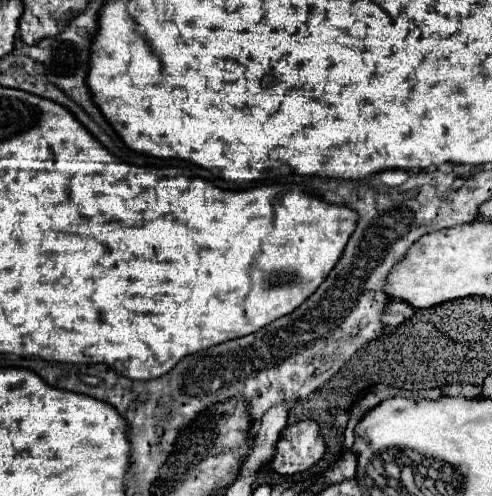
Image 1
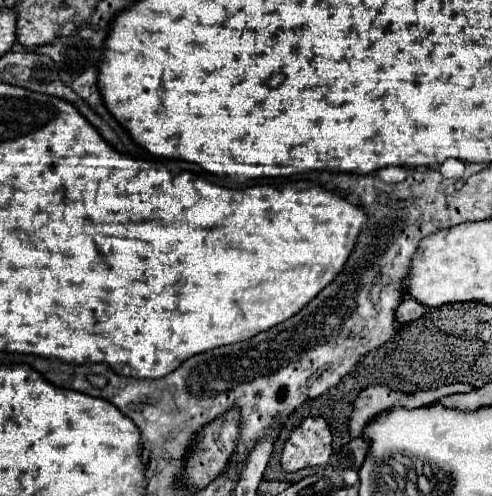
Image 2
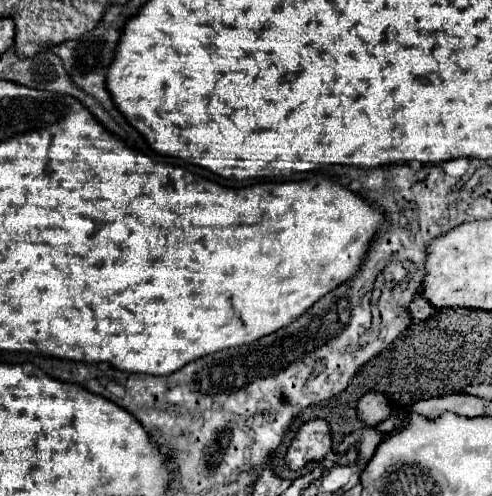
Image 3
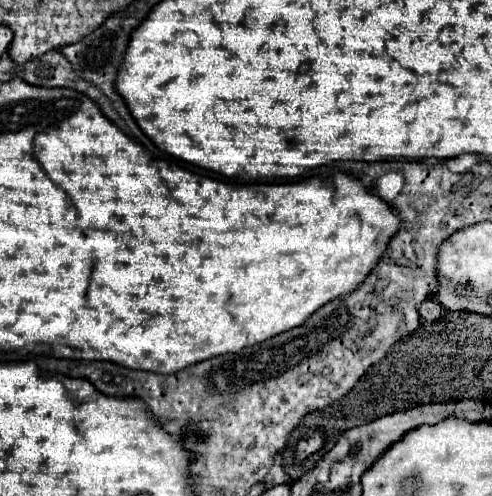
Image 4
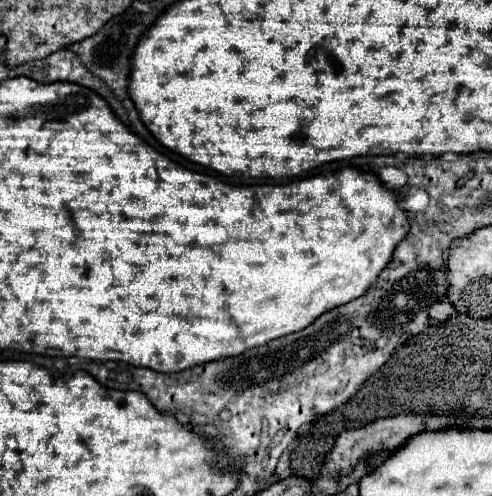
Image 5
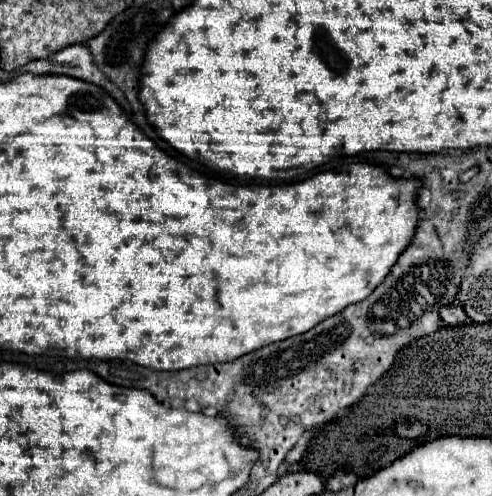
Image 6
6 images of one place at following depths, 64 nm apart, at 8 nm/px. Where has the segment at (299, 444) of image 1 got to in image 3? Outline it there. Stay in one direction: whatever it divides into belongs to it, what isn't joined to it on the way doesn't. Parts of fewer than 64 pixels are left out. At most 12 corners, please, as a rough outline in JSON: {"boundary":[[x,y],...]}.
{"boundary":[[326,420],[306,422],[288,446],[286,464],[300,470],[312,460],[332,468]]}

